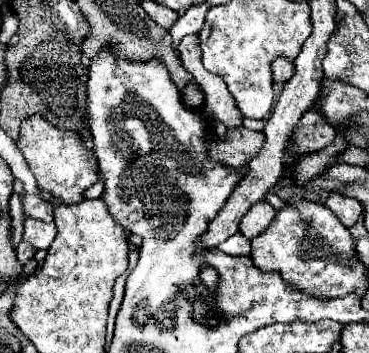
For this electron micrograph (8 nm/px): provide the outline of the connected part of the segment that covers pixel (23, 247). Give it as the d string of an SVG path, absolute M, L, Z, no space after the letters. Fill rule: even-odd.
M20 241L20 245L16 247L16 257L18 257L18 261L20 261L22 265L24 265L28 259L32 259L34 253L36 253L36 249L32 249L26 241Z

